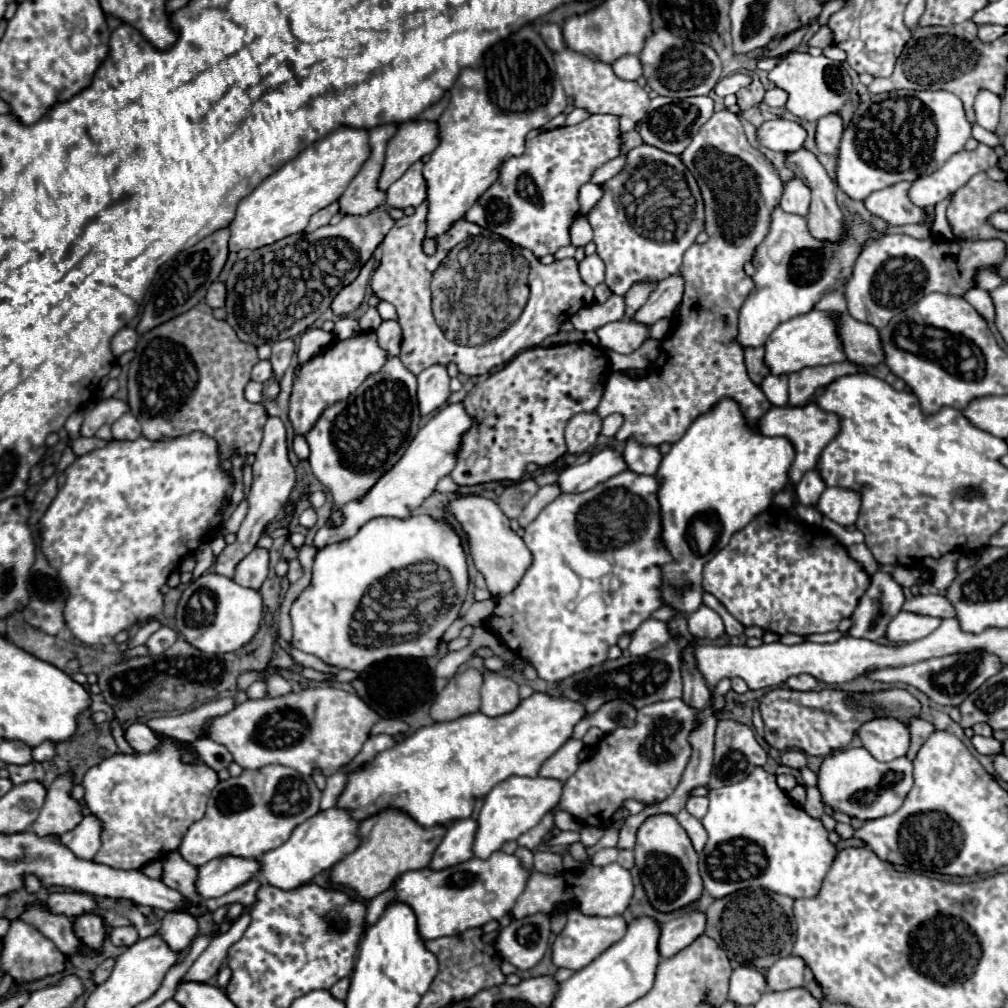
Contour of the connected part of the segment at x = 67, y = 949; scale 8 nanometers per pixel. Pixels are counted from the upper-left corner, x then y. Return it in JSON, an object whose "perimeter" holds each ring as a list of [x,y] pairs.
{"perimeter":[[[40,903],[30,905],[28,911],[22,915],[22,919],[34,925],[40,933],[44,933],[68,957],[74,957],[84,949],[82,941],[74,933],[72,919],[52,917],[52,913],[48,913],[48,909],[42,909]]]}

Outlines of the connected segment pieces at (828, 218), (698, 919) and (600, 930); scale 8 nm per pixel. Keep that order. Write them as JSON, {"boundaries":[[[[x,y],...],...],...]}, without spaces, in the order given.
{"boundaries":[[[[806,147],[786,153],[784,159],[786,167],[804,181],[804,185],[808,185],[808,189],[812,191],[812,205],[810,205],[810,213],[808,213],[808,227],[810,233],[816,239],[830,239],[830,241],[840,241],[844,237],[844,225],[842,225],[842,211],[836,205],[836,185],[834,181],[828,177],[826,169],[822,167],[822,163],[816,159],[816,155],[812,151],[808,151]]],[[[692,909],[668,923],[662,925],[662,935],[660,935],[660,955],[662,957],[672,957],[680,949],[688,947],[696,937],[700,937],[706,929],[706,915],[698,909]]],[[[576,905],[568,907],[568,923],[564,931],[556,937],[552,945],[552,961],[556,967],[568,967],[568,969],[582,969],[588,963],[592,963],[604,949],[620,941],[626,933],[626,921],[622,915],[612,915],[612,917],[598,917],[598,915],[584,915]]]]}

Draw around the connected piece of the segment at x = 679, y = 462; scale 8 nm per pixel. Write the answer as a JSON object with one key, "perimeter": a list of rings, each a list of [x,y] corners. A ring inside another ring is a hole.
{"perimeter":[[[720,399],[714,407],[710,407],[706,413],[702,413],[700,417],[696,417],[696,421],[688,427],[686,435],[672,445],[672,449],[668,451],[668,455],[664,455],[660,467],[658,467],[658,477],[660,477],[660,513],[662,513],[662,541],[668,547],[672,561],[668,565],[664,565],[662,569],[662,599],[664,605],[672,605],[680,611],[678,617],[668,621],[670,631],[672,629],[680,629],[680,633],[688,631],[686,625],[686,617],[688,613],[696,611],[702,605],[702,567],[708,559],[712,559],[716,555],[716,551],[720,551],[724,545],[728,545],[732,533],[736,533],[736,529],[742,529],[744,525],[748,525],[748,521],[752,521],[752,517],[756,517],[758,513],[762,513],[764,509],[770,507],[774,495],[778,491],[782,491],[788,485],[788,471],[792,467],[794,461],[794,445],[786,439],[786,437],[766,437],[760,435],[756,427],[750,427],[740,405],[734,399]],[[706,517],[714,517],[710,521],[718,523],[718,535],[716,541],[712,545],[712,549],[706,555],[700,555],[694,535],[692,535],[692,525],[698,519],[706,519]]]}

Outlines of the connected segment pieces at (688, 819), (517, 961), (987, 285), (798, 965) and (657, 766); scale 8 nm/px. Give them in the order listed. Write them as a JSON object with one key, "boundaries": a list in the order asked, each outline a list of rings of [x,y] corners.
{"boundaries":[[[[682,809],[682,811],[676,815],[676,819],[678,819],[678,823],[684,827],[684,831],[688,833],[688,837],[690,837],[696,853],[700,853],[700,851],[704,849],[706,841],[708,841],[708,833],[706,833],[704,825],[702,825],[696,817],[692,817],[686,809]]],[[[534,913],[514,919],[496,939],[496,951],[518,969],[532,969],[546,953],[550,939],[550,915]]],[[[988,269],[980,271],[980,275],[978,275],[978,287],[986,289],[986,291],[992,291],[992,289],[996,289],[996,287],[1002,285],[1002,283],[1004,283],[1004,279],[1002,279],[1000,275],[988,271]]],[[[784,957],[776,961],[766,975],[768,987],[772,991],[786,991],[804,985],[804,971],[806,965],[800,957]]],[[[682,699],[660,701],[640,709],[636,725],[608,733],[596,753],[582,761],[578,771],[564,783],[558,809],[568,811],[580,823],[608,827],[612,815],[622,807],[624,799],[646,803],[664,801],[680,783],[690,757],[688,733],[696,727],[696,711],[684,705]]]]}

